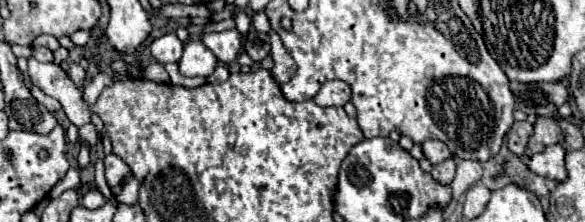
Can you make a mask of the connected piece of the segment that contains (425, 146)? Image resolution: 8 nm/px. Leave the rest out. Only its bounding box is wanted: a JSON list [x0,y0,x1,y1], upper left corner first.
[422,140,452,164]

